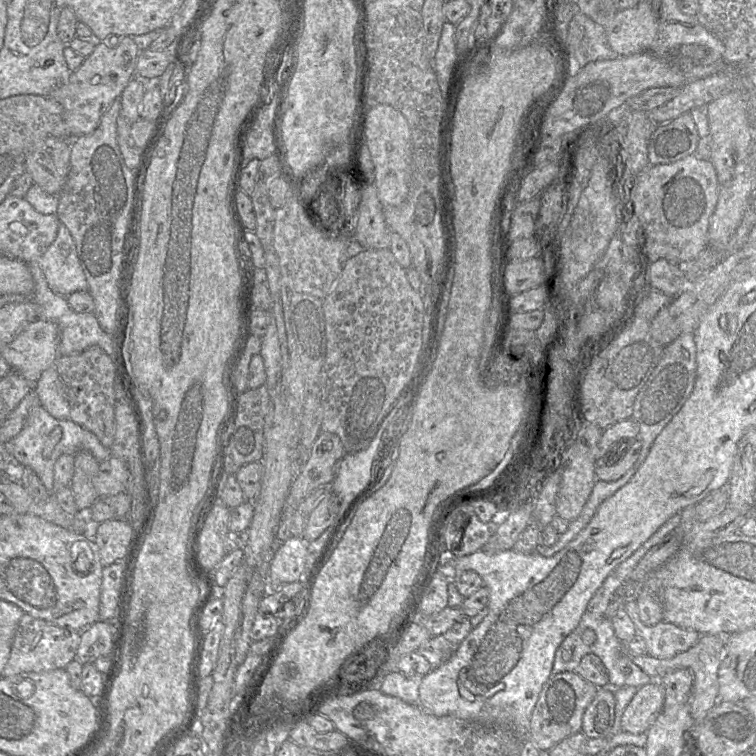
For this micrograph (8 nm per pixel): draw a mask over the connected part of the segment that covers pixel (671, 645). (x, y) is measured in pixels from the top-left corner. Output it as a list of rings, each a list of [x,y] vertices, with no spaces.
[[[627,600],[624,608],[633,619],[637,632],[647,644],[649,655],[668,659],[693,647],[701,634],[693,629],[681,628],[671,622],[662,621],[656,625],[643,622],[637,600]]]

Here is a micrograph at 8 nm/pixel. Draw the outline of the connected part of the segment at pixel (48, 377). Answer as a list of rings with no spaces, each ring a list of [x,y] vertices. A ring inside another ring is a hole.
[[[55,365],[42,372],[40,378],[32,384],[39,397],[40,404],[56,419],[70,418],[70,406],[65,386]]]

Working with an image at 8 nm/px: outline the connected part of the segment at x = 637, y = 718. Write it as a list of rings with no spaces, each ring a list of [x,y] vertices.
[[[659,680],[640,687],[621,718],[622,731],[639,735],[647,733],[662,712],[664,687]]]

